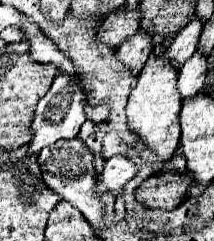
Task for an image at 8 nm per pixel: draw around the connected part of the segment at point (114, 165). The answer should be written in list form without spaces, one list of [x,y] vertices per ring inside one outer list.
[[[112,156],[106,160],[104,170],[98,174],[102,190],[120,190],[130,178],[136,176],[136,166],[124,156]]]

